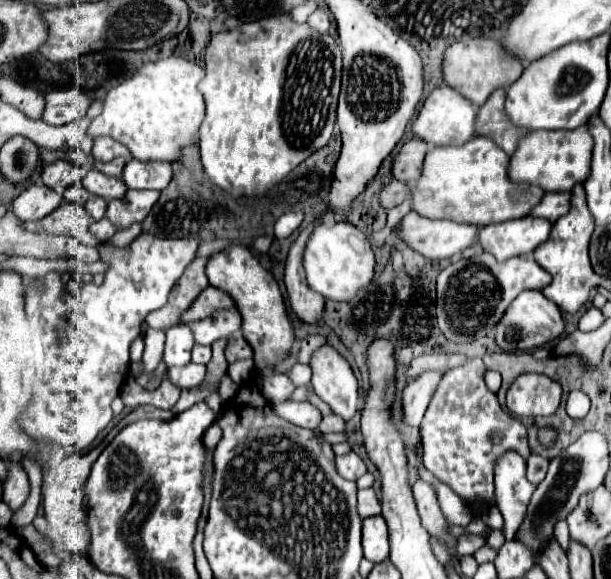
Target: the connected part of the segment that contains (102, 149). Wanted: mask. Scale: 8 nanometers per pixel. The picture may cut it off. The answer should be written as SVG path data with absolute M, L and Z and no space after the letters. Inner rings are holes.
M96 137L92 147L92 157L96 161L112 161L114 157L130 159L130 153L126 153L126 147L118 145L118 141L114 141L112 137Z

